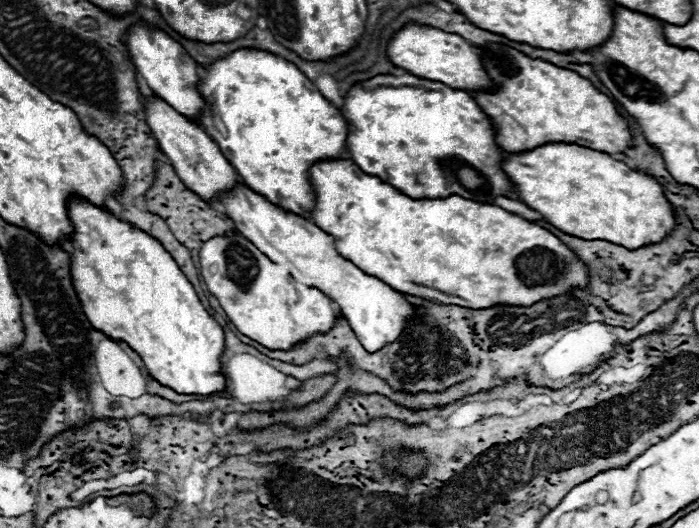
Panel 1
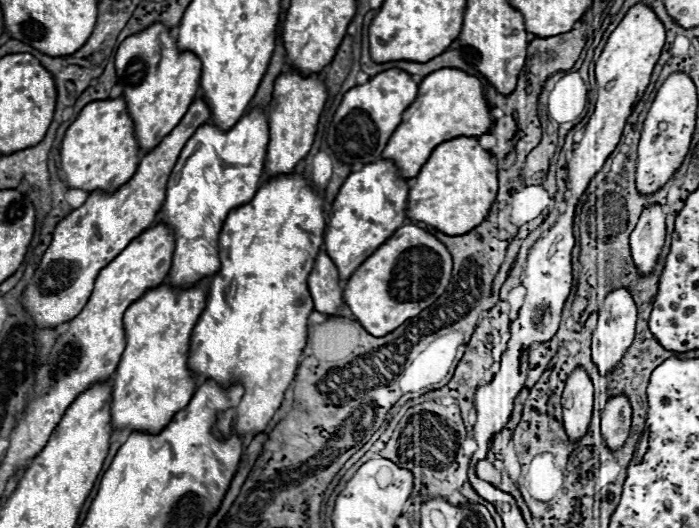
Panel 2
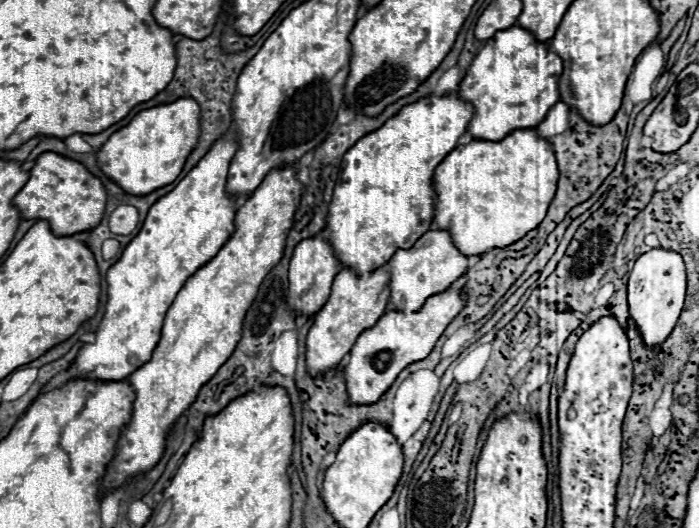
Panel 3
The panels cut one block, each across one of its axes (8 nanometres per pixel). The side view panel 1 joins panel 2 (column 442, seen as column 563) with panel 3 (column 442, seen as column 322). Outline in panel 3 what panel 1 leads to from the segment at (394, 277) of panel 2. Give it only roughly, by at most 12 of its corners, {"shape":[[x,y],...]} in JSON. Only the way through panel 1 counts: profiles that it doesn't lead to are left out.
{"shape":[[534,128],[436,166],[430,228],[462,254],[510,246],[556,192]]}

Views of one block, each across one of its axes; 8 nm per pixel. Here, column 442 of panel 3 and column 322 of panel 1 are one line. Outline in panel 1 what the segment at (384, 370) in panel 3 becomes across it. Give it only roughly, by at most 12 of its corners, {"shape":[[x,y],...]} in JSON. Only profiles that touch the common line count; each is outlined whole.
{"shape":[[238,232],[202,244],[200,274],[230,322],[272,350],[328,332],[300,294]]}

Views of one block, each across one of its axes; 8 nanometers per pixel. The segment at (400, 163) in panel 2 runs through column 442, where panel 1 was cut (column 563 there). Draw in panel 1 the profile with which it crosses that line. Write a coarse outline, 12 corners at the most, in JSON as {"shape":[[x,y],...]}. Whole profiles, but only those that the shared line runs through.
{"shape":[[476,46],[468,90],[504,150],[630,146],[614,102],[576,72]]}

